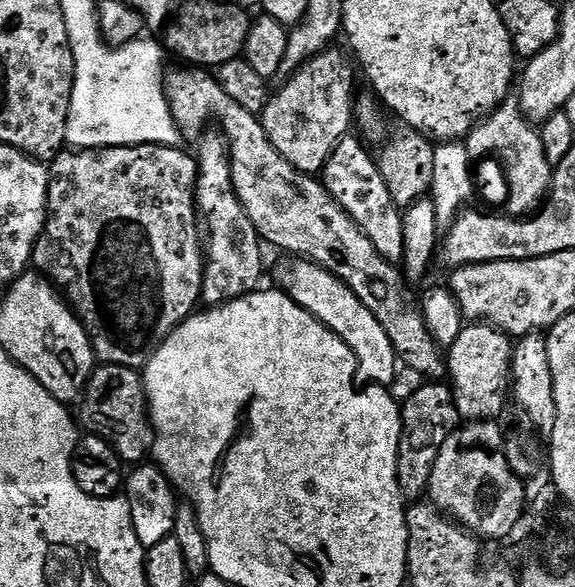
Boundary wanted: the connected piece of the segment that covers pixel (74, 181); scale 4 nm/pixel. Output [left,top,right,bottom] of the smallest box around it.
[33,144,205,363]

